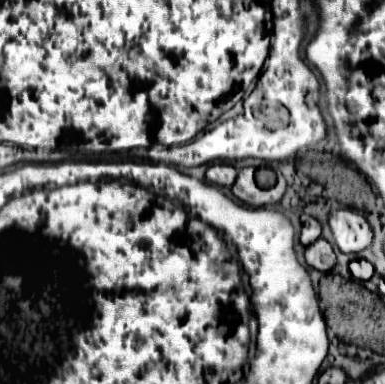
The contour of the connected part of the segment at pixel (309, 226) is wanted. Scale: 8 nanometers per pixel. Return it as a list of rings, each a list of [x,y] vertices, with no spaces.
[[[303,214],[301,222],[303,222],[301,244],[307,246],[307,244],[313,244],[315,240],[319,240],[319,236],[321,236],[321,224],[313,216],[309,216],[309,214]]]

